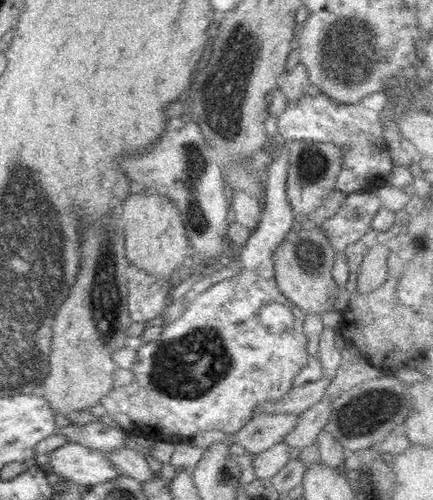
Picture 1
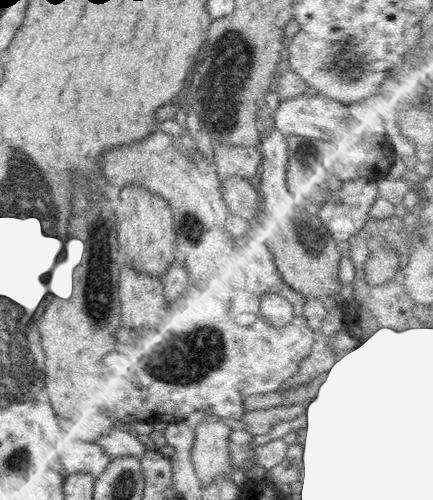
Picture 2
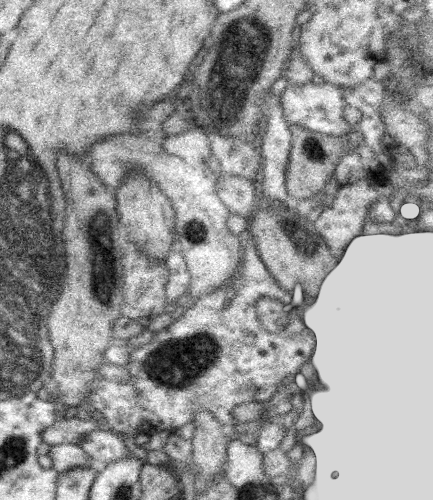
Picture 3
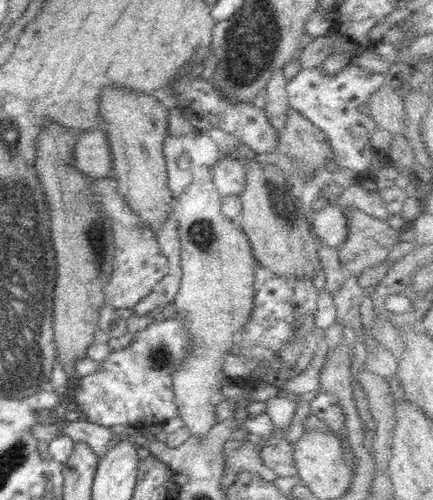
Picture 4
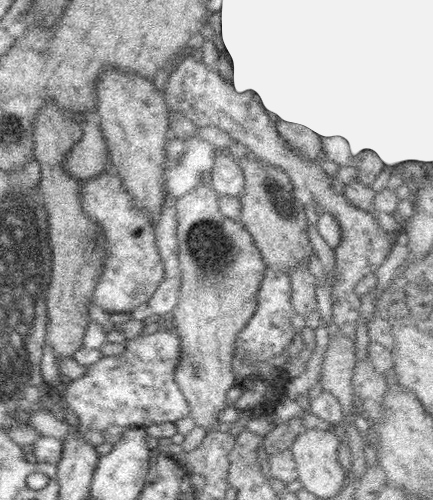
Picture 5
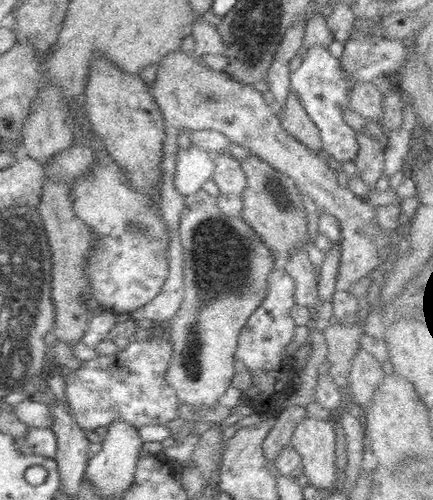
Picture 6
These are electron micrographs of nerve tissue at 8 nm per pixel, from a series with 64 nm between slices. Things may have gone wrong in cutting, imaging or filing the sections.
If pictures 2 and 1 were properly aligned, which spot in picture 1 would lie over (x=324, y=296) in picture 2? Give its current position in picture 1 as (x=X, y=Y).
(x=319, y=302)

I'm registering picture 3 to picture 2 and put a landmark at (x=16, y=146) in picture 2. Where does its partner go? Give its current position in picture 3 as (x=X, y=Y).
(x=15, y=139)

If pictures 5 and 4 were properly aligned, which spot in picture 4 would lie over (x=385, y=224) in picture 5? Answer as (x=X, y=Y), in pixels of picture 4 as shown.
(x=388, y=223)

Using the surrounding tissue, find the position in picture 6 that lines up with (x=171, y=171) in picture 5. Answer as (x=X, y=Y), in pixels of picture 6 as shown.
(x=173, y=173)

